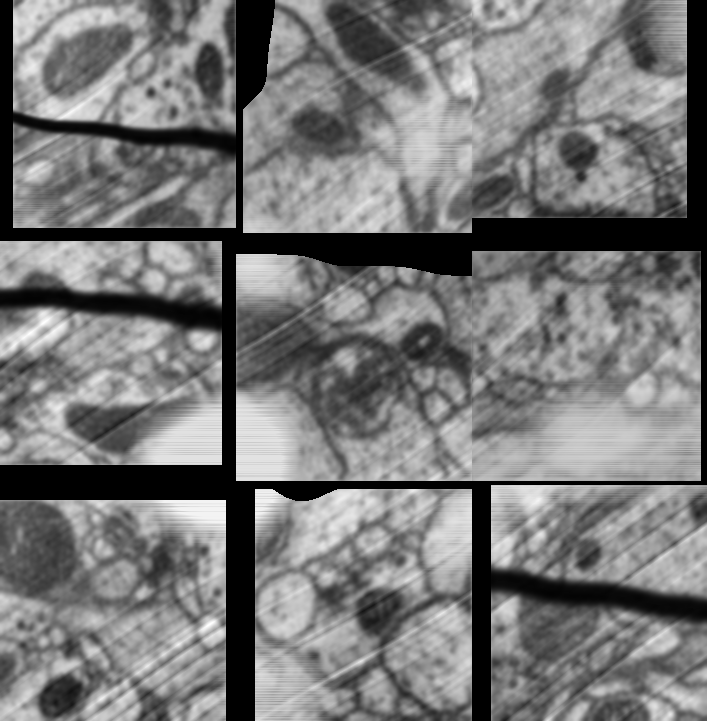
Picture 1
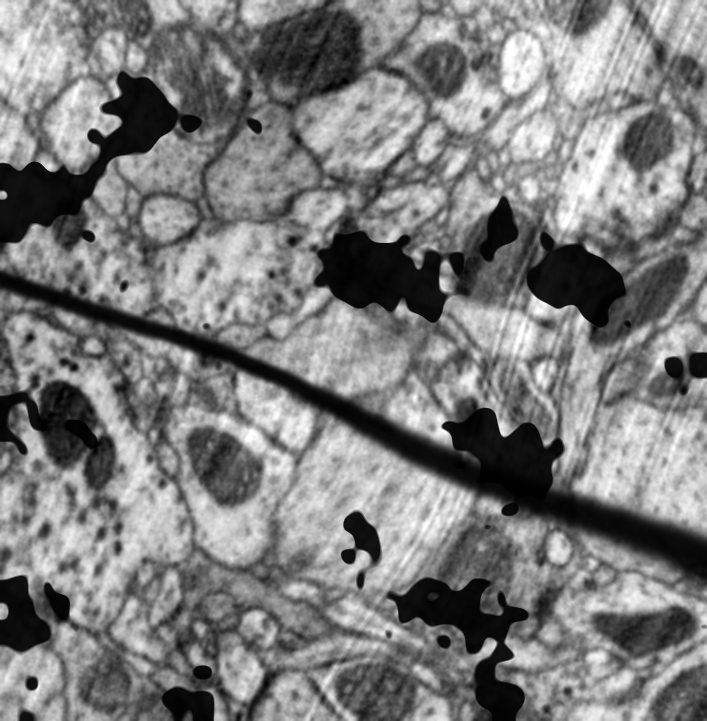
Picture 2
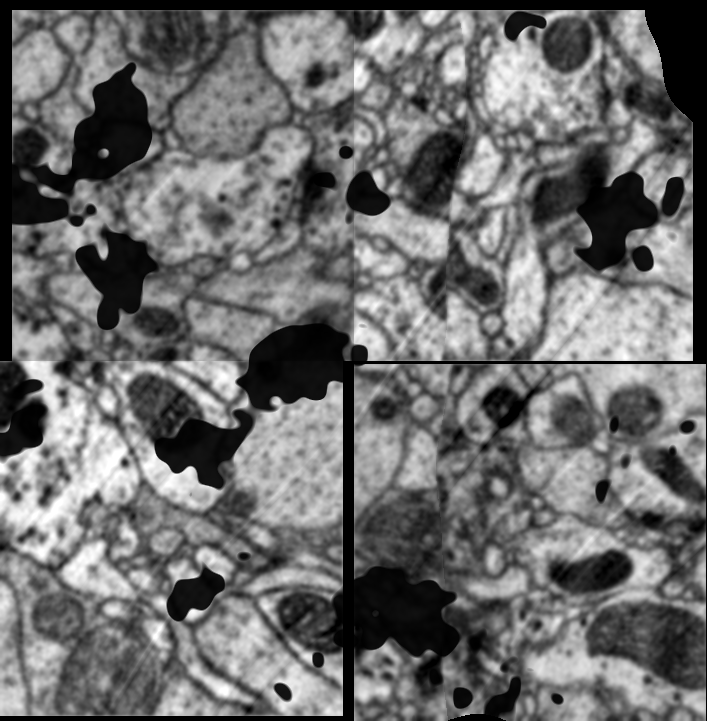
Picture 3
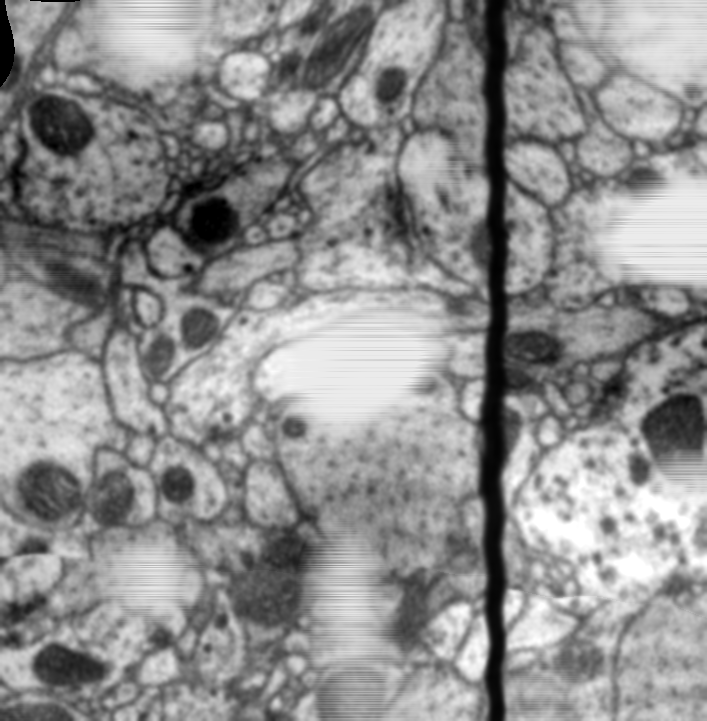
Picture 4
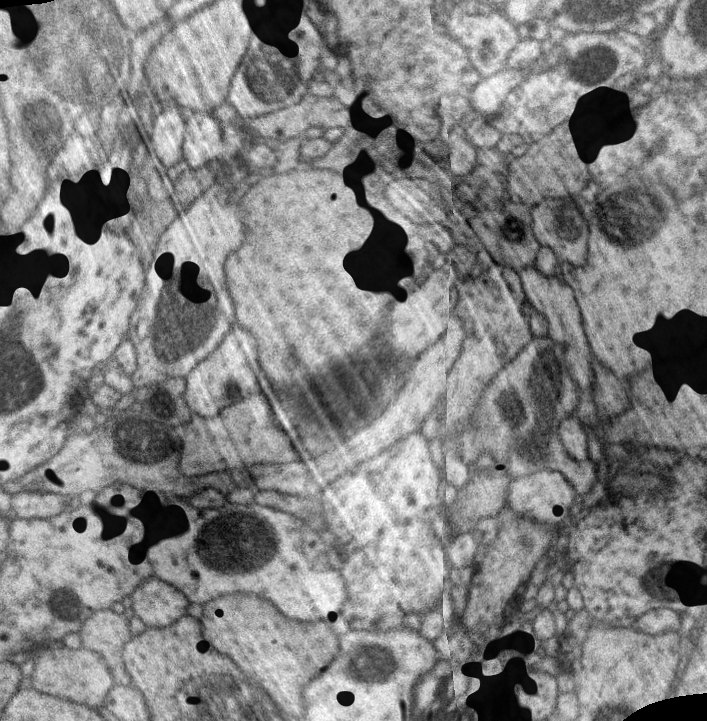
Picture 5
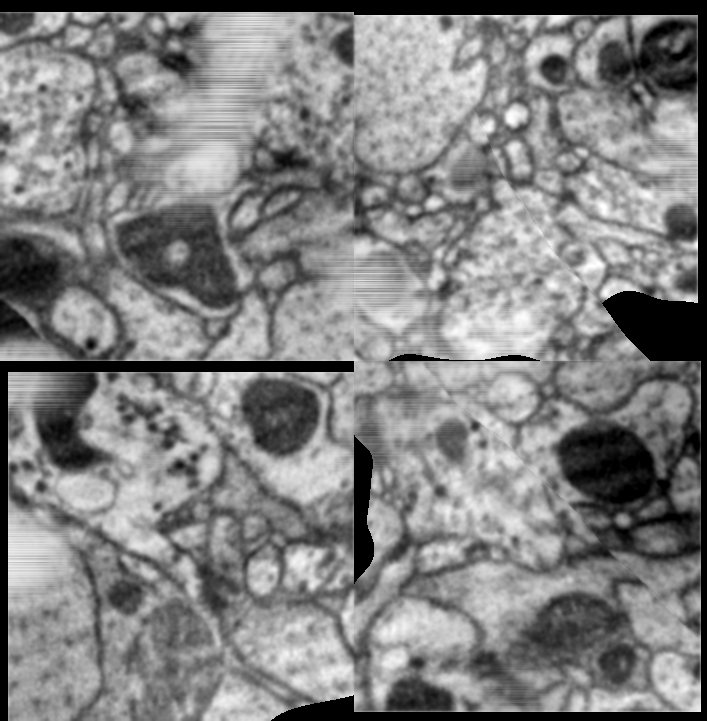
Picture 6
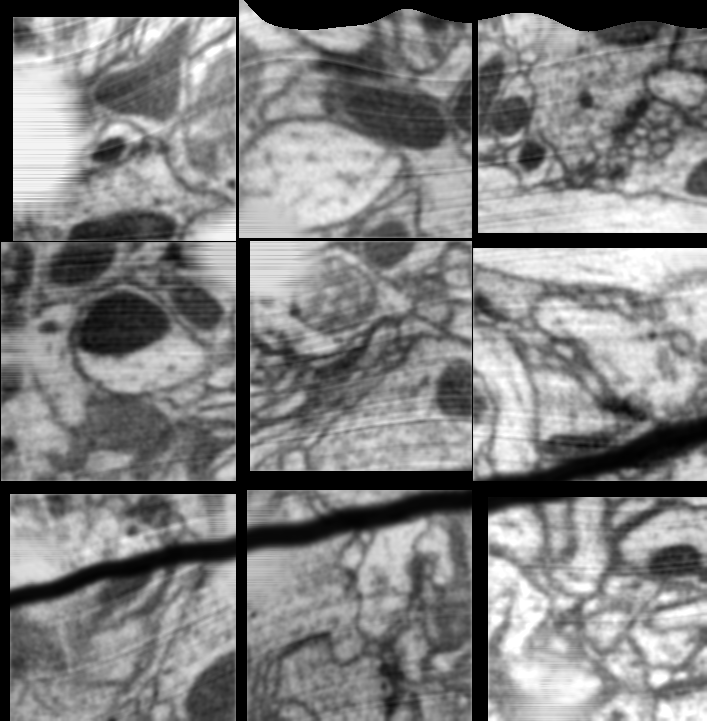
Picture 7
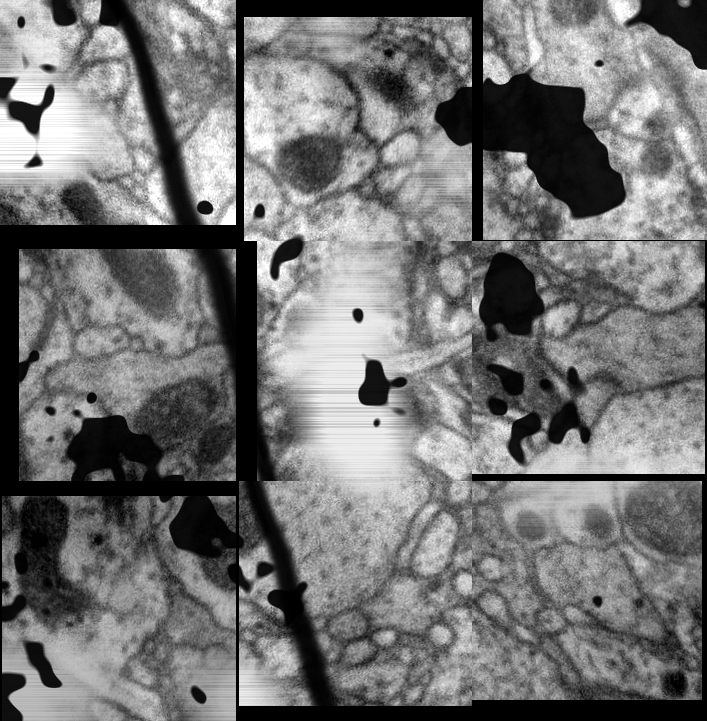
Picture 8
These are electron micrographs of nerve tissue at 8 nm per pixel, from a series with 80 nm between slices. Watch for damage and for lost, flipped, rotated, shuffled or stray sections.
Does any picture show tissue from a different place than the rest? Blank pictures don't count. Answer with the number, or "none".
7

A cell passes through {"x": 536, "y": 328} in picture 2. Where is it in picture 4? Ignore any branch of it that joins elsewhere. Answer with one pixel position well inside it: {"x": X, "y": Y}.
{"x": 236, "y": 270}

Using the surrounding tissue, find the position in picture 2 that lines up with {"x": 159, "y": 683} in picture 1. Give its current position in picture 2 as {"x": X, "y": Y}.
{"x": 352, "y": 385}

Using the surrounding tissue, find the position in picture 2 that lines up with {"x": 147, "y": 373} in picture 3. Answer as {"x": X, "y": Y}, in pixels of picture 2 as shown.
{"x": 213, "y": 429}

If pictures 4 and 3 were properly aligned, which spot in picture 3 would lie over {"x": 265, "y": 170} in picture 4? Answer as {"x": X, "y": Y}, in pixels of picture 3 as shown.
{"x": 407, "y": 108}

